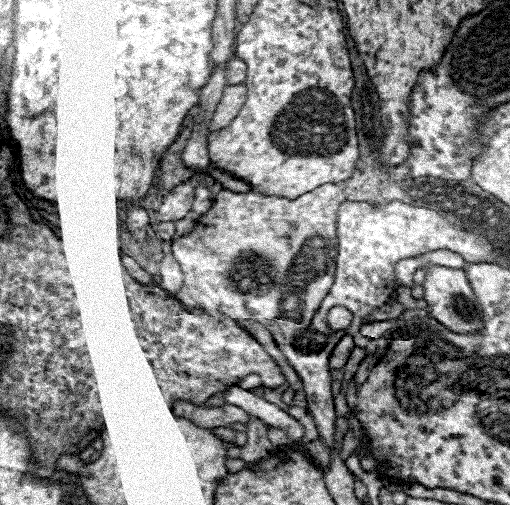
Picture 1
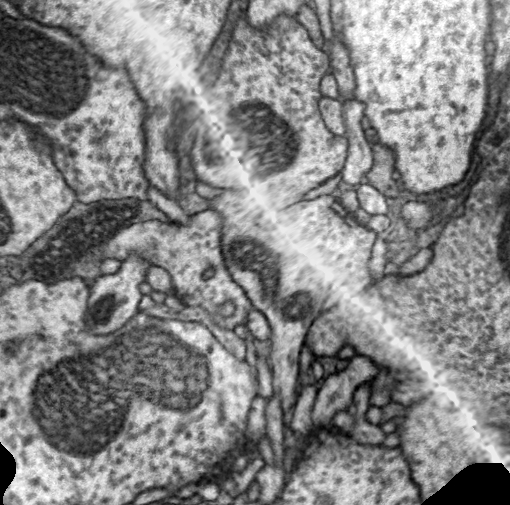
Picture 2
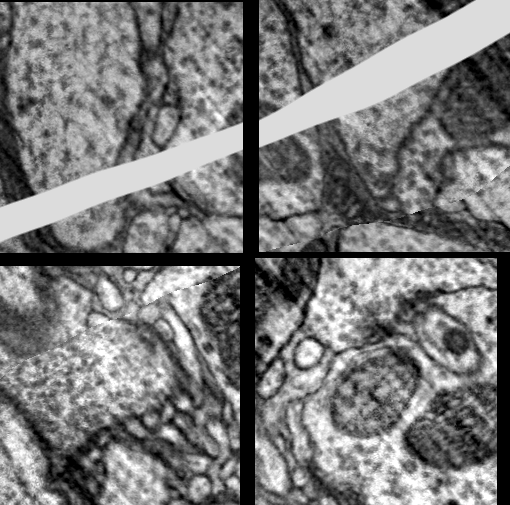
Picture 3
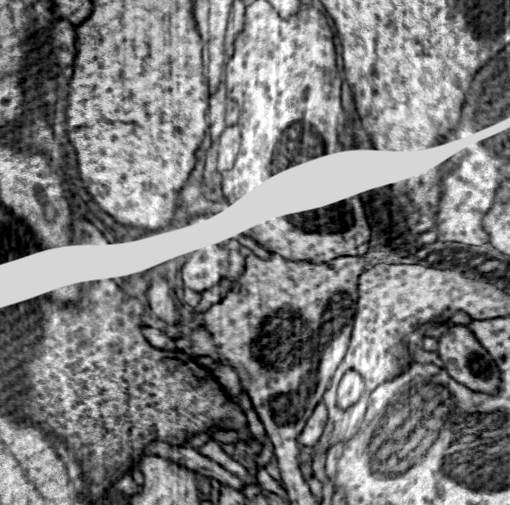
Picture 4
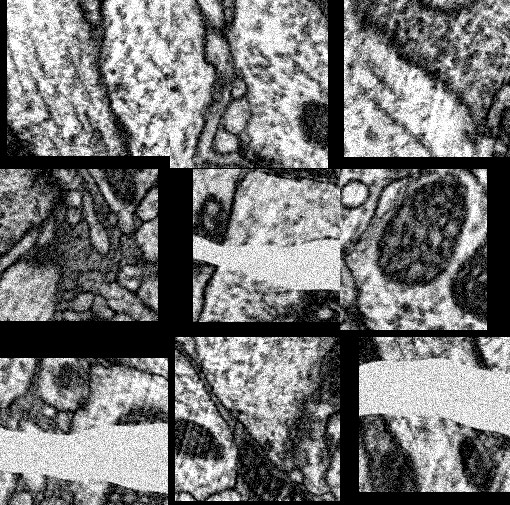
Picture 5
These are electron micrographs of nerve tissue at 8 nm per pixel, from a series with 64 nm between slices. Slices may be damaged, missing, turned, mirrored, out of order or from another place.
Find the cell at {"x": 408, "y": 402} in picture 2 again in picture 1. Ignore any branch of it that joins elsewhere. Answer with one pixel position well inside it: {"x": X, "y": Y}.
{"x": 204, "y": 417}

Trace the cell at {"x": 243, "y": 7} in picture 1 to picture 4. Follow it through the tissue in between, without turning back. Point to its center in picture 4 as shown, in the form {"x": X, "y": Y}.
{"x": 237, "y": 17}

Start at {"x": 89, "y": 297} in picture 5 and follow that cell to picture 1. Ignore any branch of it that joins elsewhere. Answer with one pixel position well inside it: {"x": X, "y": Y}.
{"x": 258, "y": 447}

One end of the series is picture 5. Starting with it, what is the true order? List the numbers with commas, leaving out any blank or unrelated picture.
5, 3, 4, 1, 2

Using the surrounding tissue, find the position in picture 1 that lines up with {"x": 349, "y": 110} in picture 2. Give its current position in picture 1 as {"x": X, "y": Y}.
{"x": 210, "y": 97}

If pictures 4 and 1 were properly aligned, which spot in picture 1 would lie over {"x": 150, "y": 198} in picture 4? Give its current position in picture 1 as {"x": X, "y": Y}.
{"x": 137, "y": 173}

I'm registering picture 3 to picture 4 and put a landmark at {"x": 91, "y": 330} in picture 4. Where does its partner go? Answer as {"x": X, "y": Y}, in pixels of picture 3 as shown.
{"x": 40, "y": 317}

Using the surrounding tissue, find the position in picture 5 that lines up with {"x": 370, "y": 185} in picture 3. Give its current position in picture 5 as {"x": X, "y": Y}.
{"x": 275, "y": 460}

